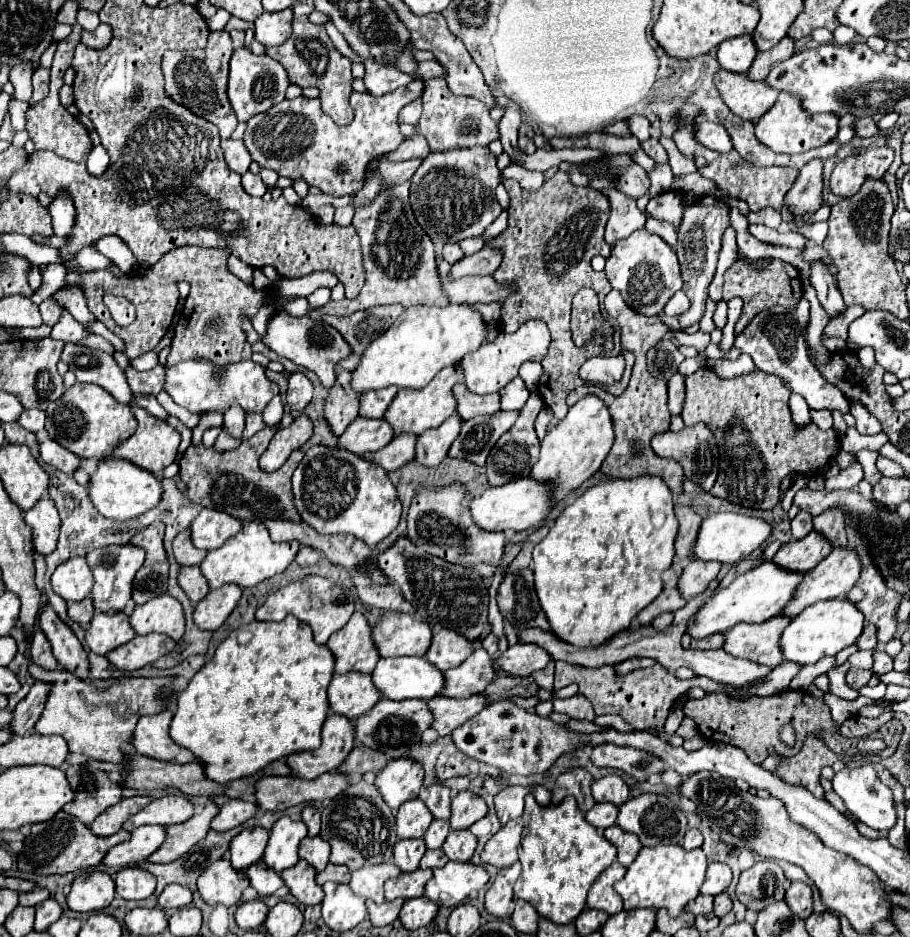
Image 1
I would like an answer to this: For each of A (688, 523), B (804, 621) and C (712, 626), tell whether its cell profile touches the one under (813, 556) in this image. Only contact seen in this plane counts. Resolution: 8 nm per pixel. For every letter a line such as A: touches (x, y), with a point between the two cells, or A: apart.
A: apart
B: apart
C: touches (787, 567)

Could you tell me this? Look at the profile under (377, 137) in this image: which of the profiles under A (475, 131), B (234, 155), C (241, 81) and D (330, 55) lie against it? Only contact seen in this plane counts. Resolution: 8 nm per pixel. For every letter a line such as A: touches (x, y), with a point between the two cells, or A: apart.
A: touches (423, 88)
B: touches (247, 149)
C: touches (266, 110)
D: touches (330, 115)

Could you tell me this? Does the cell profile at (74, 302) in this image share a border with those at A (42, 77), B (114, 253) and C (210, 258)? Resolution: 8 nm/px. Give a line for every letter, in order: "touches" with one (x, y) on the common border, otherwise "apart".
A: apart
B: apart
C: touches (85, 300)

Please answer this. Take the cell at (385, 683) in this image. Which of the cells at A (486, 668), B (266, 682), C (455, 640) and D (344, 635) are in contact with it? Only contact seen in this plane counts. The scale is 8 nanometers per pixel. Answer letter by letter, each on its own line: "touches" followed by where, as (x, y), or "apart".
A: touches (445, 683)
B: apart
C: touches (434, 664)
D: touches (375, 665)

